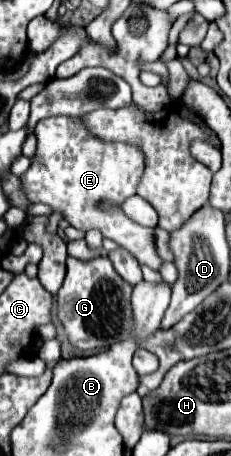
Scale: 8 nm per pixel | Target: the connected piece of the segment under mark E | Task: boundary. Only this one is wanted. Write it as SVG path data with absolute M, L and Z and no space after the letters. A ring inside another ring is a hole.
M50 116L48 120L40 120L34 132L38 138L38 148L30 158L30 168L20 176L26 198L30 202L50 206L54 214L62 214L70 226L82 232L92 228L100 230L104 238L118 242L140 264L146 264L158 272L164 260L156 250L154 228L136 224L122 210L124 200L136 194L136 186L144 172L142 152L128 144L102 142L88 134L76 118L66 116ZM104 202L110 202L110 208L104 208Z

